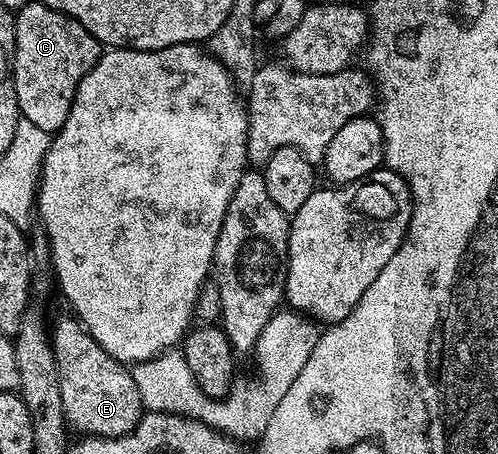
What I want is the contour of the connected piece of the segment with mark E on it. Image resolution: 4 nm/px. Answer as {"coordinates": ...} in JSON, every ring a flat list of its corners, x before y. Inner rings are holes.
{"coordinates":[[76,317,61,318,51,326,59,392,63,392,65,421,81,436,118,438,129,434,141,419,143,407,130,371,103,349]]}

